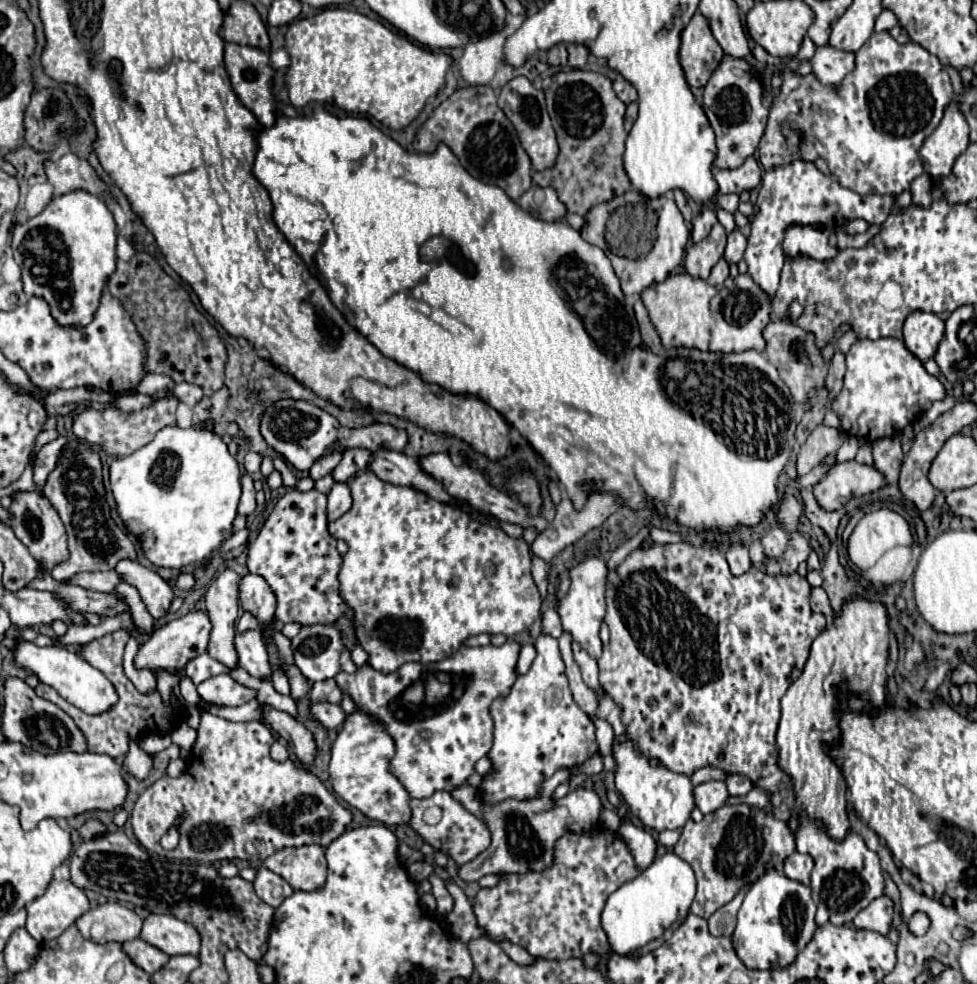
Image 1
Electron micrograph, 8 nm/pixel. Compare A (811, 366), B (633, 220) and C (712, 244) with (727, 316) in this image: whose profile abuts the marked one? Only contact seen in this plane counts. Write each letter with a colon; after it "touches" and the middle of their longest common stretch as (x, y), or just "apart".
A: touches (763, 335)
B: touches (656, 281)
C: touches (693, 276)

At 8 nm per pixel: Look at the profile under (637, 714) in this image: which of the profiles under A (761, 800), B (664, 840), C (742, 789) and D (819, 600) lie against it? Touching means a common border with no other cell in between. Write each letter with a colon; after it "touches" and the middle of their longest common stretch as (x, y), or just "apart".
A: touches (761, 790)
B: apart
C: touches (743, 775)
D: touches (811, 606)

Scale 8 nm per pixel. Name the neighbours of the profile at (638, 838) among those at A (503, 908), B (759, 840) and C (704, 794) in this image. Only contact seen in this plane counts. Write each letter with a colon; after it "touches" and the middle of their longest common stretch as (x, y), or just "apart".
A: touches (629, 850)
B: apart
C: apart

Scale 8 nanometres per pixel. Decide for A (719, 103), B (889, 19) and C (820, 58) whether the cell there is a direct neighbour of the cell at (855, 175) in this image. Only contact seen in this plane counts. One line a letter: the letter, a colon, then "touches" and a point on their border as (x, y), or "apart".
A: touches (764, 129)
B: touches (882, 31)
C: touches (841, 80)

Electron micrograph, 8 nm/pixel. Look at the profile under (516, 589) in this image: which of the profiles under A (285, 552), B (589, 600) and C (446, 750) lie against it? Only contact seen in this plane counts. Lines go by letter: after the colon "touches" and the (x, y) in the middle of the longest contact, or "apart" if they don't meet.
A: touches (339, 583)
B: apart
C: touches (412, 661)

